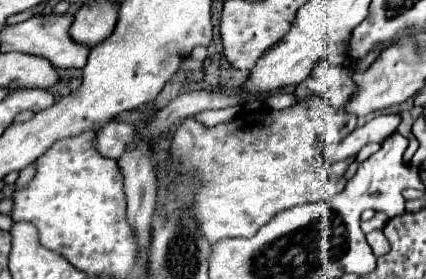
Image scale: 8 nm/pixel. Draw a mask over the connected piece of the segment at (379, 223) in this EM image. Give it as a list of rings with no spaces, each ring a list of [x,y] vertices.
[[[376,212],[374,214],[374,218],[372,220],[368,220],[368,222],[362,222],[362,230],[364,232],[372,232],[372,230],[382,230],[388,222],[389,218],[383,212]]]

